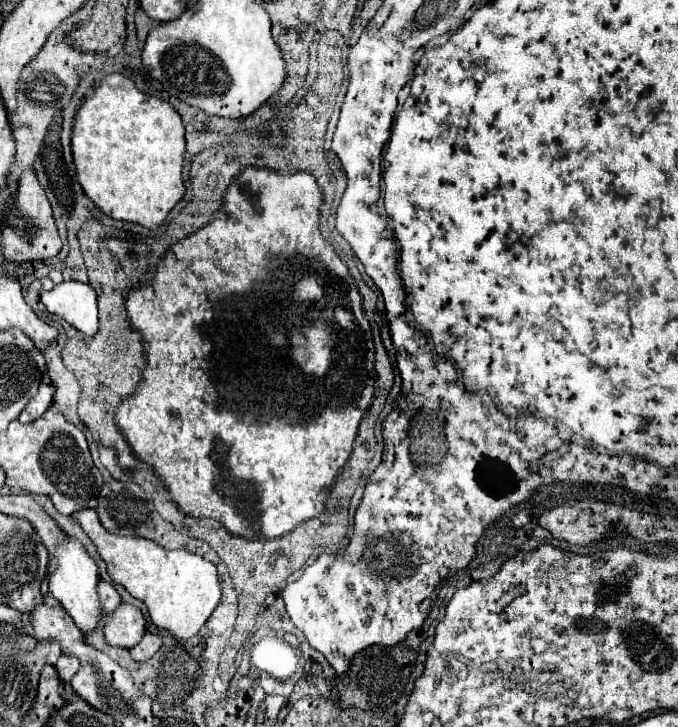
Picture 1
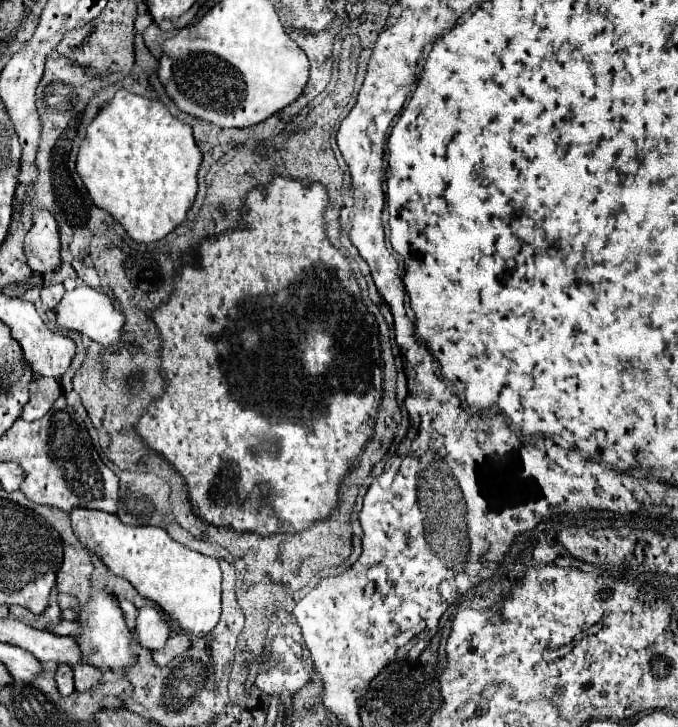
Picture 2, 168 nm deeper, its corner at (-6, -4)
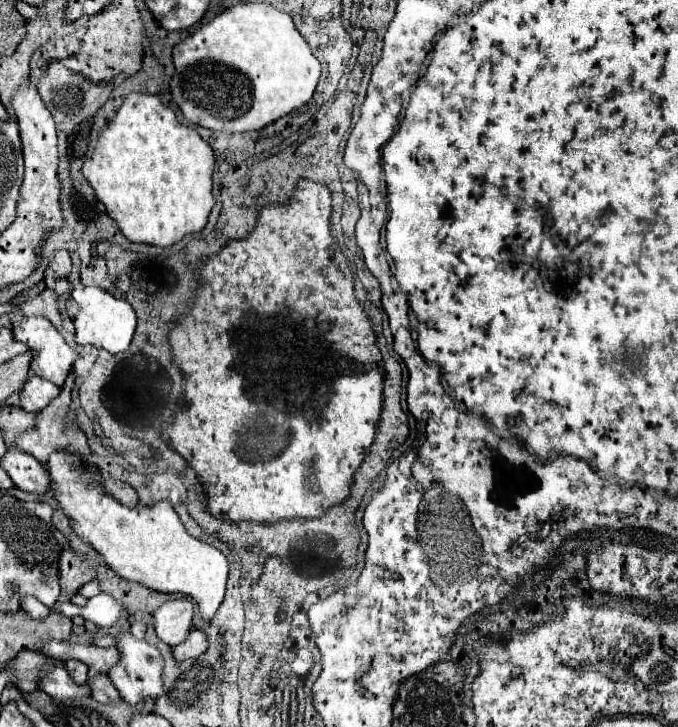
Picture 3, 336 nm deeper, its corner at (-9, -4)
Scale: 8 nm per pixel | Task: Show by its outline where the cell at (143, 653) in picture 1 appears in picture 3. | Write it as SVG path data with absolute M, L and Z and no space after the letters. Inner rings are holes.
M191 630L185 638L185 642L177 644L173 648L173 656L177 660L187 660L187 658L199 658L207 650L207 638L201 630Z

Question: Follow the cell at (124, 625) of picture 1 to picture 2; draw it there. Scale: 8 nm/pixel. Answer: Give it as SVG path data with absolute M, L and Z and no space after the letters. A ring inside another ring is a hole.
M152 606L138 610L136 620L136 638L142 646L150 650L160 650L170 636L170 624L162 612Z

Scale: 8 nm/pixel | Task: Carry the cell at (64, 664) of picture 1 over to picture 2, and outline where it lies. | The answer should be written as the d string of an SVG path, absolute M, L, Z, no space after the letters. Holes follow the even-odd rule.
M82 662L82 664L78 664L78 666L74 668L74 684L76 684L76 690L78 690L78 692L90 690L90 688L94 688L96 684L100 684L102 680L104 680L102 672L100 672L98 668L86 664L86 662Z

